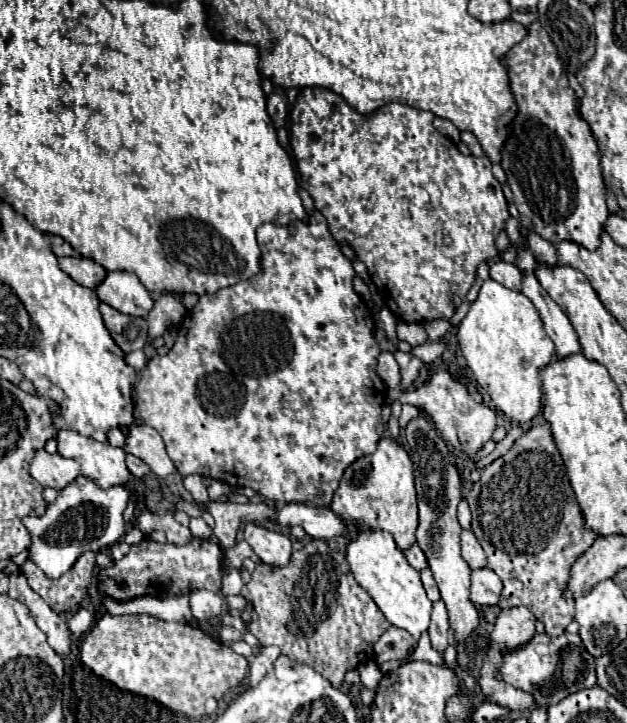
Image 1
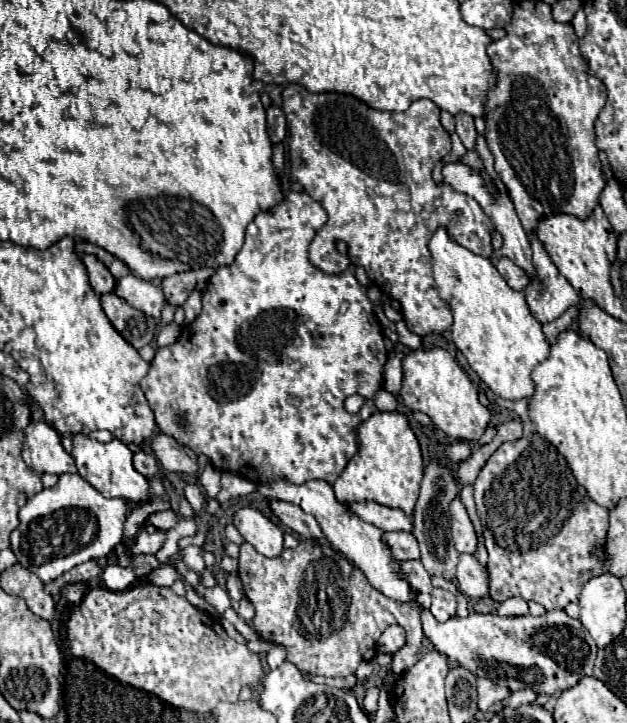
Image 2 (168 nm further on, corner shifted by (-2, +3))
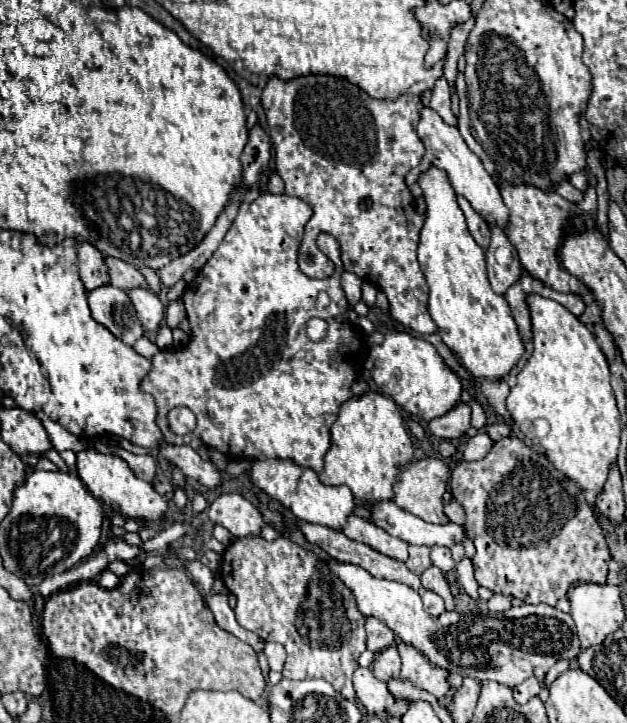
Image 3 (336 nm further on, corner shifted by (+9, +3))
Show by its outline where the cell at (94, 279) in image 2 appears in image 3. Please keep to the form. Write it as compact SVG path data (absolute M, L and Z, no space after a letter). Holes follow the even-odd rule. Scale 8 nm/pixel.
M82 242L78 248L78 268L82 284L88 292L110 282L108 266L104 264L104 254L90 242Z

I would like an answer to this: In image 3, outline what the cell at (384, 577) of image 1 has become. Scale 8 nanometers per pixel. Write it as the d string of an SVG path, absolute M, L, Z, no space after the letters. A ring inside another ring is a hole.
M258 460L250 472L252 482L266 492L268 496L282 502L298 520L322 524L334 530L340 530L354 508L354 496L350 488L344 486L326 486L318 480L318 474L312 468L298 466L294 460Z

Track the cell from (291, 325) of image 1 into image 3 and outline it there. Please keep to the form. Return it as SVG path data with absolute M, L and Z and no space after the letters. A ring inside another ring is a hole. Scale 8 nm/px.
M262 192L252 204L242 202L218 250L202 266L192 284L186 286L184 304L192 328L190 342L182 348L156 354L152 358L152 372L140 386L144 392L152 394L158 404L158 426L168 444L190 444L192 438L200 438L206 446L234 460L290 458L300 466L314 468L316 472L322 470L324 454L330 448L330 426L336 422L342 402L352 398L350 384L356 380L366 360L366 348L356 326L352 332L352 324L340 324L336 320L338 314L348 310L348 300L340 286L344 267L338 241L328 233L321 233L317 238L318 248L334 264L334 274L330 278L308 278L298 268L304 224L310 216L312 210L308 204L286 194L274 196ZM320 292L330 296L330 304L324 310L314 308L314 300ZM314 316L328 322L328 332L320 342L312 342L304 330L306 322ZM178 406L190 408L198 420L196 428L186 436L174 434L166 420L166 414Z

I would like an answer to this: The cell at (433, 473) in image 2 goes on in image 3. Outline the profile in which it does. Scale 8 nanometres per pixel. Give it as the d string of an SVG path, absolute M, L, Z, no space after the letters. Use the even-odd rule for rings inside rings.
M410 546L410 558L406 560L406 566L414 574L422 574L426 568L432 566L430 562L430 548L428 546Z

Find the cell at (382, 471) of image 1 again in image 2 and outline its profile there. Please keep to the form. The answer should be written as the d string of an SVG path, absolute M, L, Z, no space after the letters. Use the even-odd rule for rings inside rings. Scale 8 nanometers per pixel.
M377 412L357 428L357 438L361 442L359 452L349 460L347 468L333 484L337 500L343 504L367 500L413 512L423 476L423 458L407 418L397 412Z

